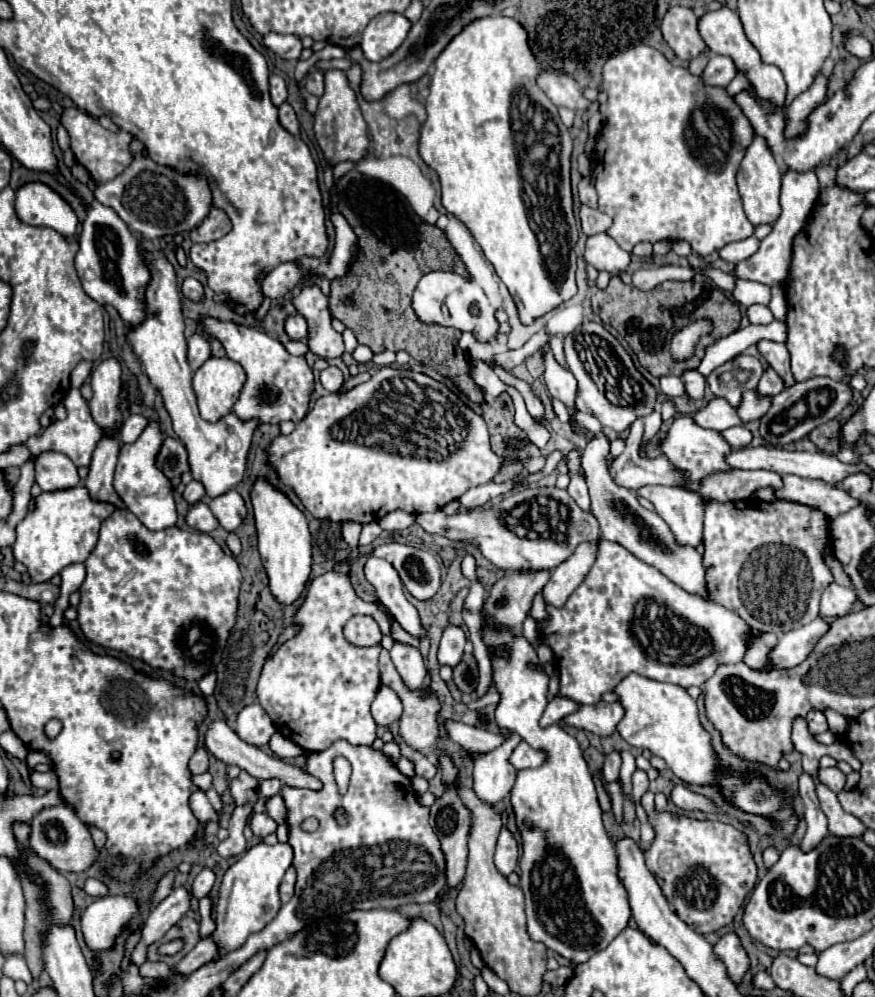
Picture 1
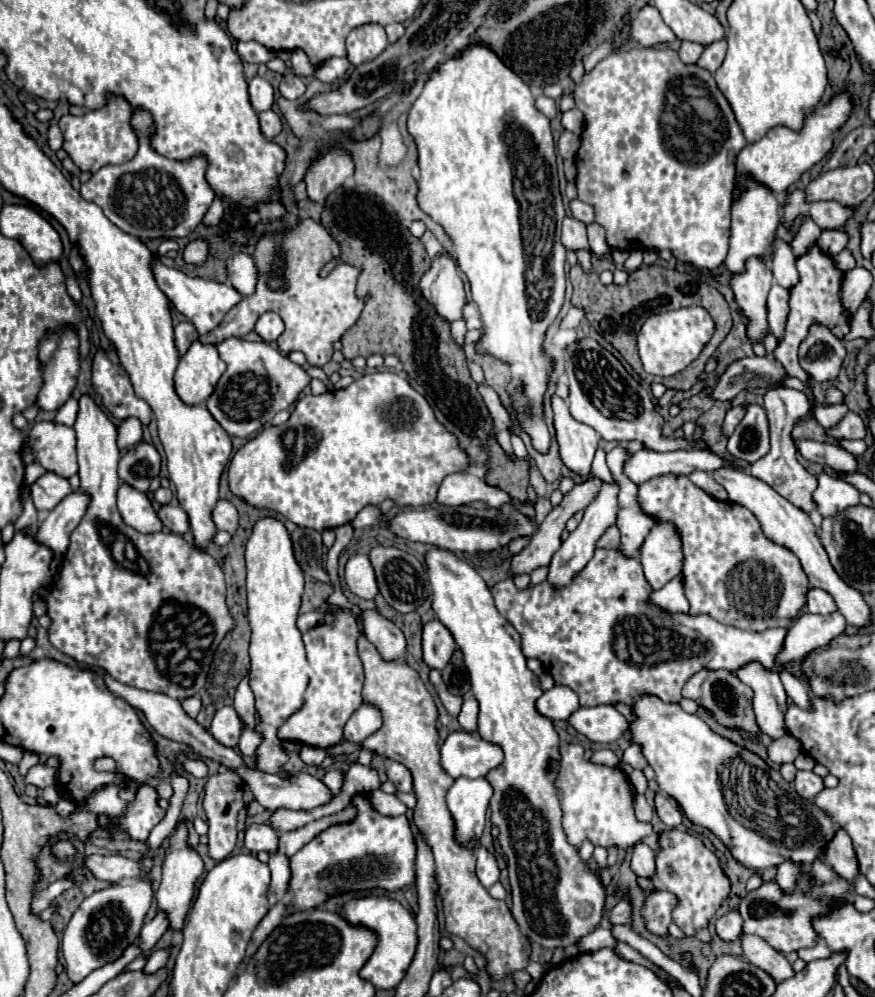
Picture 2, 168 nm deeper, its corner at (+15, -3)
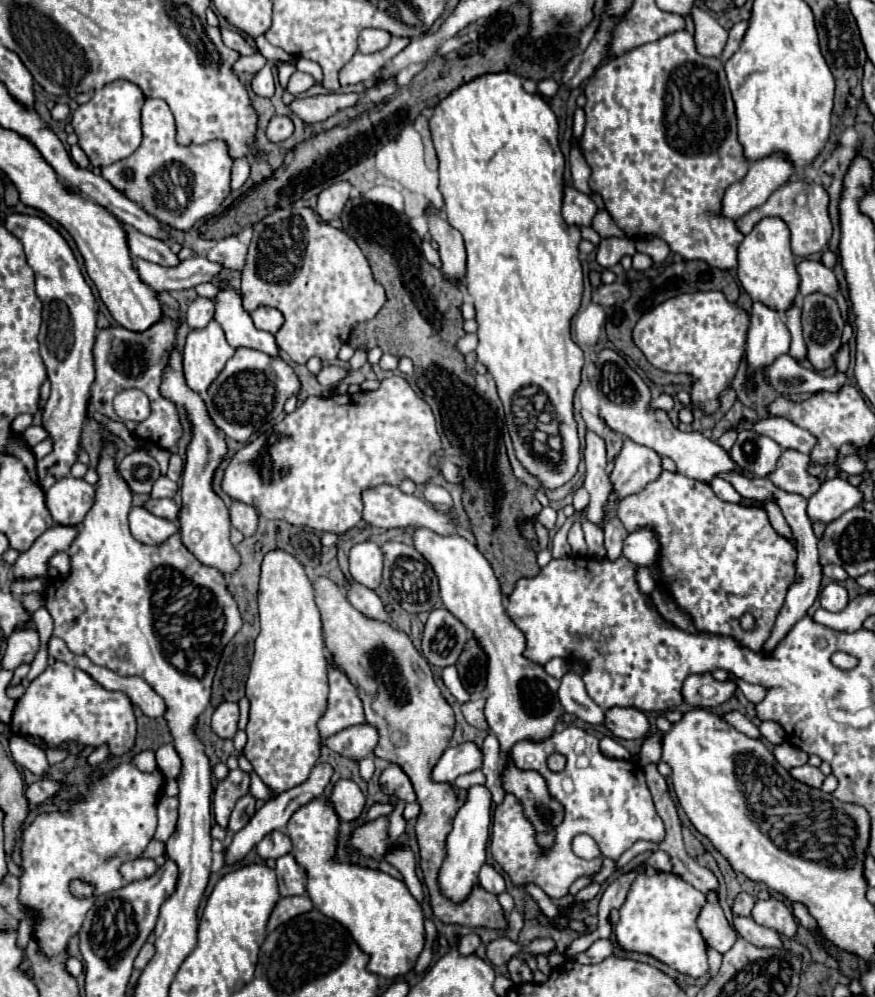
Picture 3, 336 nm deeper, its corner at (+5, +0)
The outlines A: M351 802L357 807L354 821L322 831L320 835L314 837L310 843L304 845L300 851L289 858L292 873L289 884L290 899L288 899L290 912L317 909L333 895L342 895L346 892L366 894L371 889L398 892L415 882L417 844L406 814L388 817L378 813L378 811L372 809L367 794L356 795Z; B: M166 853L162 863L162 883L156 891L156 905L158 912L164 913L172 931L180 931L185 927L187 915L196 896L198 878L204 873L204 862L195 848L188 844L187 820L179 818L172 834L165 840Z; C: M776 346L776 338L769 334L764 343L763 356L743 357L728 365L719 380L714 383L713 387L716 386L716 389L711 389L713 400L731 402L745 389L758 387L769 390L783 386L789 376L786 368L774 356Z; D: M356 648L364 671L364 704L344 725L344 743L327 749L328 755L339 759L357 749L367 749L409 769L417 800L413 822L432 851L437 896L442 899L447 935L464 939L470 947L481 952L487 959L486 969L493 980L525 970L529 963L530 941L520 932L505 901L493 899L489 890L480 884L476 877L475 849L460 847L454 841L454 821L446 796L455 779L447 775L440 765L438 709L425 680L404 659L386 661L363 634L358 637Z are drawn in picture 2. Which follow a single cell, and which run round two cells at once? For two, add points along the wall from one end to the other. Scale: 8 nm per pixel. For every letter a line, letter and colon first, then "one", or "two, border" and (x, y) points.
A: one
B: one
C: one
D: two, border (364, 704), (371, 704), (379, 712), (381, 724), (361, 742), (344, 742)

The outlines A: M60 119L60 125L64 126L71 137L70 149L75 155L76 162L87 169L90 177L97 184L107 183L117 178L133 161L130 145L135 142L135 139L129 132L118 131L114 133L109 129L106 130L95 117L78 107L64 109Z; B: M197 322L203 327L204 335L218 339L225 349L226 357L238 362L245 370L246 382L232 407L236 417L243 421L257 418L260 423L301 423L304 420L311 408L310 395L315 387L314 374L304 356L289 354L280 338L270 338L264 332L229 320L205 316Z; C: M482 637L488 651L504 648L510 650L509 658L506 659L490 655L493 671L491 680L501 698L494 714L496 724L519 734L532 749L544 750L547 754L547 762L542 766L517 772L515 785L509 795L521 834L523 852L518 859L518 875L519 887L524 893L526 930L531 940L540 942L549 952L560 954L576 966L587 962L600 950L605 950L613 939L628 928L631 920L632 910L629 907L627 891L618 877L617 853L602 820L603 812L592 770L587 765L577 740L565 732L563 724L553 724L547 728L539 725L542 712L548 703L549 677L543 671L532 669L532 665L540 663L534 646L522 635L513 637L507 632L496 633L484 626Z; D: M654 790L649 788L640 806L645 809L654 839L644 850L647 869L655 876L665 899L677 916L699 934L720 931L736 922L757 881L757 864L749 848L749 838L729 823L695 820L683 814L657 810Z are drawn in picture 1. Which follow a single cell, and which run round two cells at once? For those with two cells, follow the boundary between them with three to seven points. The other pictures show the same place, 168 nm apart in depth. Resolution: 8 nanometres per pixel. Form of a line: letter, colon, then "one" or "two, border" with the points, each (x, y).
A: one
B: one
C: one
D: one

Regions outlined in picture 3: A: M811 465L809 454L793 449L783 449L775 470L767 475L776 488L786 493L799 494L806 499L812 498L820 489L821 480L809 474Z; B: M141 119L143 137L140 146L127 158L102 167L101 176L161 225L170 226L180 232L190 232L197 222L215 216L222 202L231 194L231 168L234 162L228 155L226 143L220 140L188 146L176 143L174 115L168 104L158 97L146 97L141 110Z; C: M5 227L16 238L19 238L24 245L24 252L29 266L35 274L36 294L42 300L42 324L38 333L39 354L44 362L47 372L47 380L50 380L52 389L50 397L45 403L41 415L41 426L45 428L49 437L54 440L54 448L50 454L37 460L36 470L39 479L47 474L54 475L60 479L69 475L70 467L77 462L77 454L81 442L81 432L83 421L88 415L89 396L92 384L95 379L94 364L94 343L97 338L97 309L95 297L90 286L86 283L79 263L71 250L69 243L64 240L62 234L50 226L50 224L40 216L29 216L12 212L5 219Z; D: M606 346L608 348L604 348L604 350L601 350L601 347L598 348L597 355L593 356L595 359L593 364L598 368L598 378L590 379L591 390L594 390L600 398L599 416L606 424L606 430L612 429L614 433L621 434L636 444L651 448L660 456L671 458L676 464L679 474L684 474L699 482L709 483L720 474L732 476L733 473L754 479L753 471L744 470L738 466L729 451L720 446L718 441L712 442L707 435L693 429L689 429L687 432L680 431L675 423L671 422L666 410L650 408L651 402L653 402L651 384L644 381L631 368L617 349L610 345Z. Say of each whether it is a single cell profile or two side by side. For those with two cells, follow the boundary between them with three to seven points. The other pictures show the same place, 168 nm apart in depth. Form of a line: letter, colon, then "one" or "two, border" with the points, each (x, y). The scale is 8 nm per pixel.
A: one
B: one
C: one
D: one

